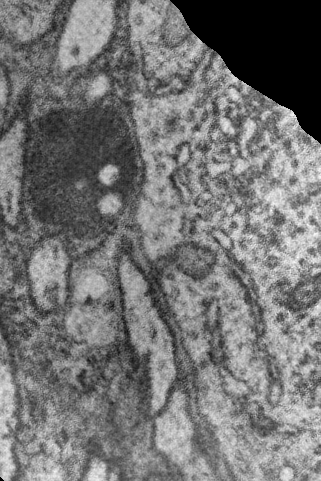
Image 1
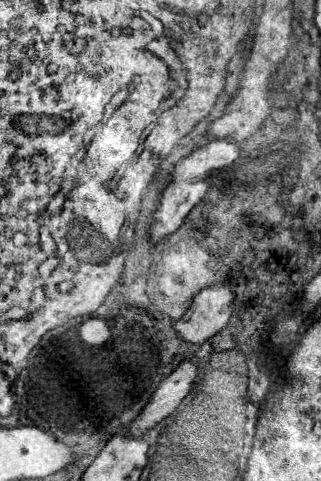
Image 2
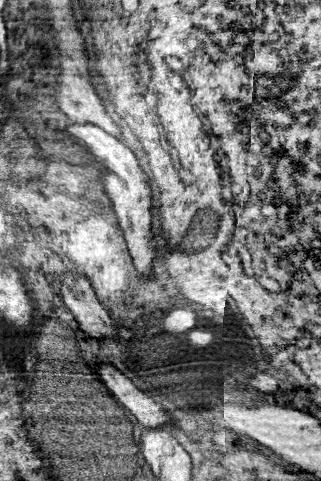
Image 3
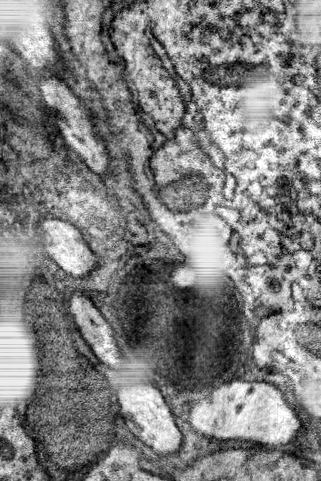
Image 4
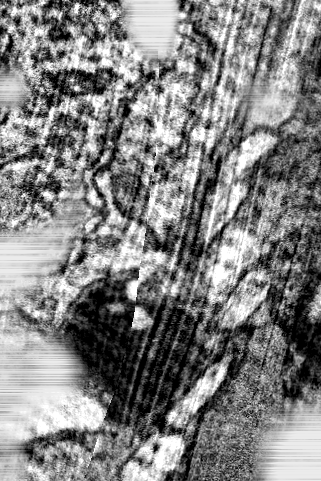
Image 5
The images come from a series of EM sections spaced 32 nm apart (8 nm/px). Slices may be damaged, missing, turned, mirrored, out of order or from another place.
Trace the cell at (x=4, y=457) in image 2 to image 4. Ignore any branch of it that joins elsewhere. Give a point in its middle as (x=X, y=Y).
(x=254, y=411)

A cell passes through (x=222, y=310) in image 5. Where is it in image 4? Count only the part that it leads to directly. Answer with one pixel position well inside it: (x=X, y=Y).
(x=64, y=243)

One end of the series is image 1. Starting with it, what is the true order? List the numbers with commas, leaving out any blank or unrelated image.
1, 3, 5, 2, 4

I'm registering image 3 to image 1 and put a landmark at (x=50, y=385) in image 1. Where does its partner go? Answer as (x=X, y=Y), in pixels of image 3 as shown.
(x=12, y=209)

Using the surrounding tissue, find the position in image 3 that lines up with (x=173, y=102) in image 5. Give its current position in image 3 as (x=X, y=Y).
(x=165, y=101)

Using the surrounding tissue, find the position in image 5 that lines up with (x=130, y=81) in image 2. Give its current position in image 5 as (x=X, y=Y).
(x=165, y=66)

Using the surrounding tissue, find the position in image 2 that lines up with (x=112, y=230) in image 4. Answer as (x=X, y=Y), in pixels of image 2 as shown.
(x=163, y=290)

